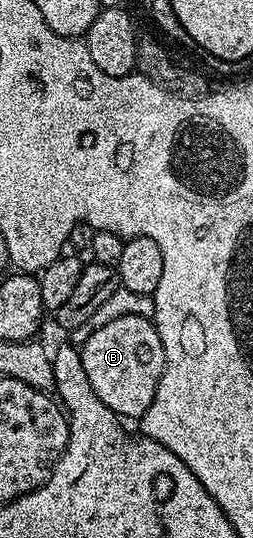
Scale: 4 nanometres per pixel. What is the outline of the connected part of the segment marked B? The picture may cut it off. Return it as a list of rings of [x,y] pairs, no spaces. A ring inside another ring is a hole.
[[[124,315],[120,319],[112,319],[81,342],[80,352],[92,391],[96,391],[96,395],[113,413],[122,419],[138,419],[144,411],[148,411],[166,366],[164,347],[151,318]]]

